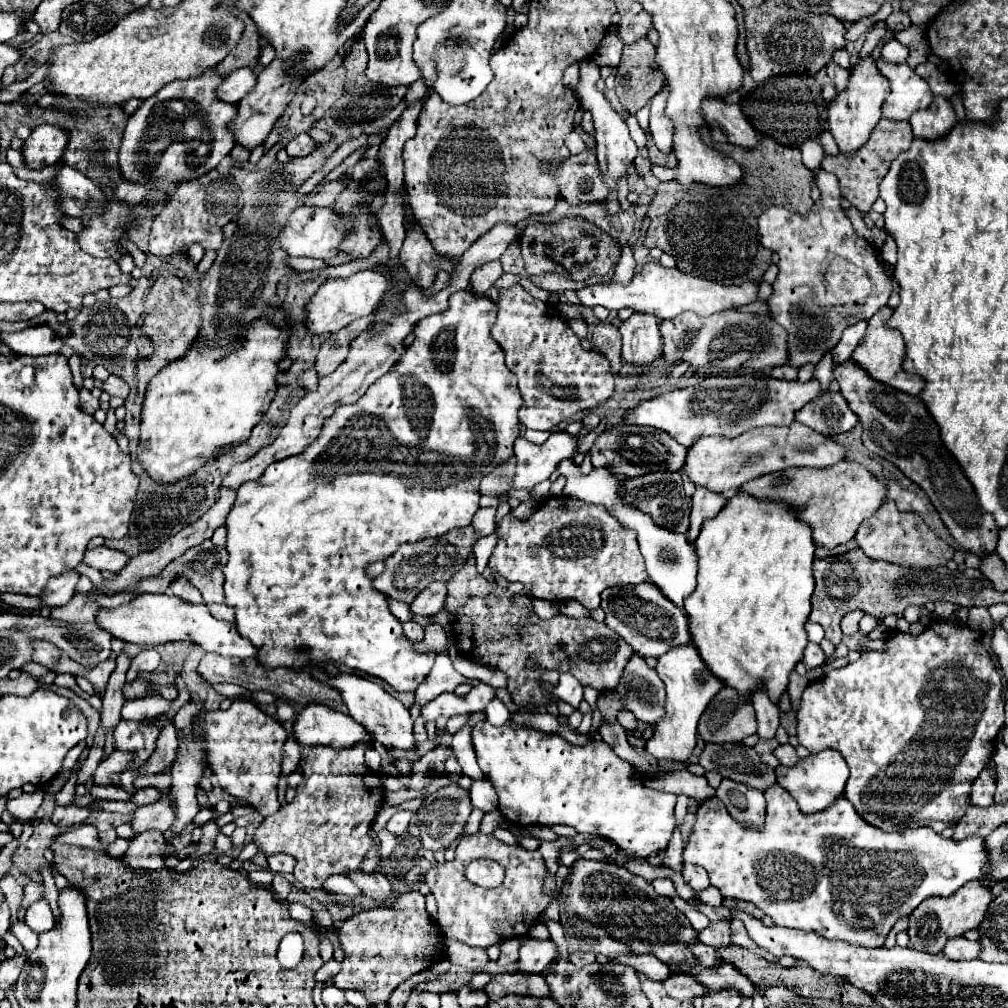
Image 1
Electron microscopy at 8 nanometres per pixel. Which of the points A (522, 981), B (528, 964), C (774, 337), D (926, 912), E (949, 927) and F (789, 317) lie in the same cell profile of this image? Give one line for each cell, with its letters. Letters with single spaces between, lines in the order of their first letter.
A
B
C
D E
F

